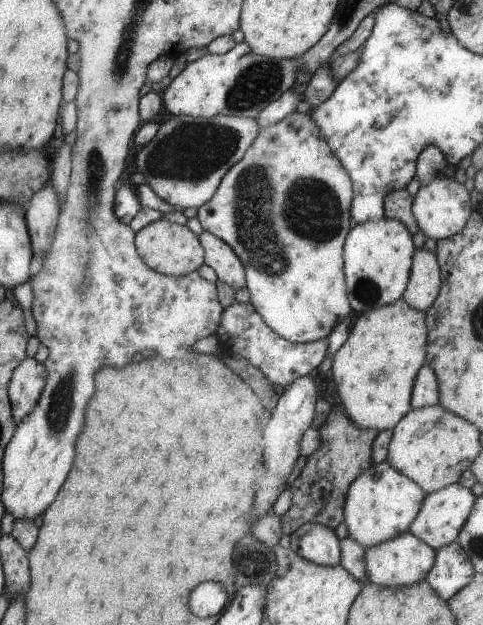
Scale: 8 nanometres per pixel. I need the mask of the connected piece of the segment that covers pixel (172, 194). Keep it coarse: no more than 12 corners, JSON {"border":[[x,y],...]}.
{"border":[[174,115],[134,164],[178,210],[202,206],[256,138],[253,118]]}

